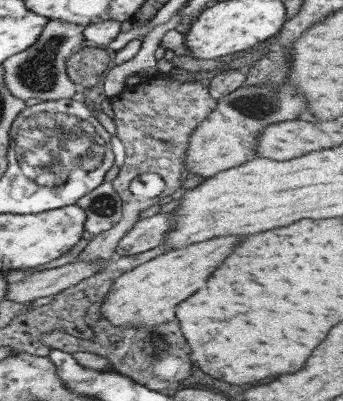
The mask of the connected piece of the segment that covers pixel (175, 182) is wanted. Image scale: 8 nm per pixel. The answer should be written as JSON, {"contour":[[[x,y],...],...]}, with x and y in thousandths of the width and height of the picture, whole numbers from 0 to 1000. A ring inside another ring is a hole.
{"contour":[[[469,182],[437,197],[417,195],[411,207],[362,219],[344,239],[324,247],[338,342],[353,352],[364,382],[359,409],[321,454],[329,476],[356,501],[353,544],[321,571],[280,584],[259,599],[222,648],[294,658],[321,648],[332,641],[347,594],[359,594],[364,579],[376,579],[376,569],[402,554],[405,534],[434,514],[458,509],[469,489],[510,479],[542,451],[542,441],[557,436],[539,421],[539,397],[534,397],[545,374],[545,349],[574,307],[603,294],[627,272],[630,249],[609,239],[603,217],[589,214],[583,204],[519,207],[516,200],[534,200],[534,195],[510,190],[501,197],[487,182]],[[420,429],[464,434],[481,456],[469,489],[414,496],[376,484],[373,454]]]}

